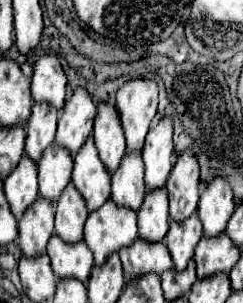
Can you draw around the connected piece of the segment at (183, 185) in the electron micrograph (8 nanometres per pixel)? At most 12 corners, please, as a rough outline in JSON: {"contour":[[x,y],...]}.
{"contour":[[183,150],[167,180],[171,220],[197,210],[199,162]]}

